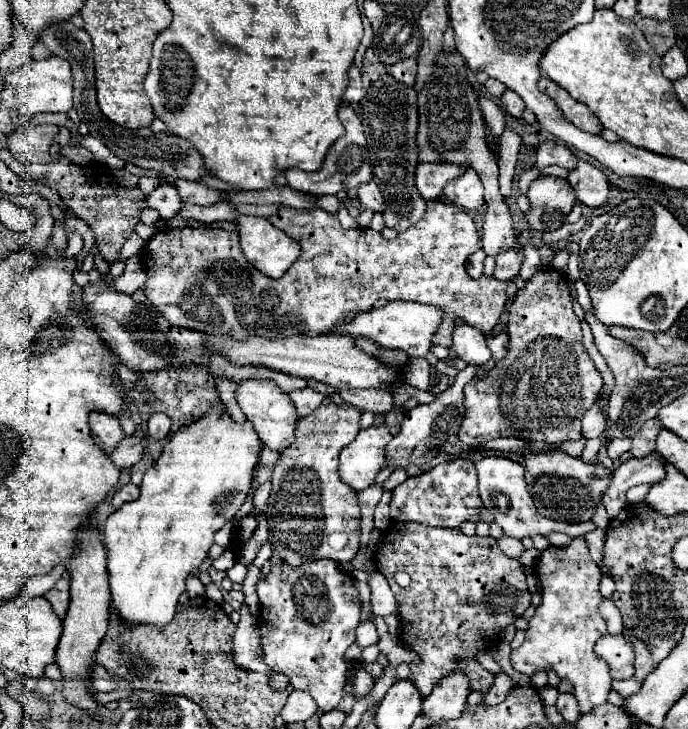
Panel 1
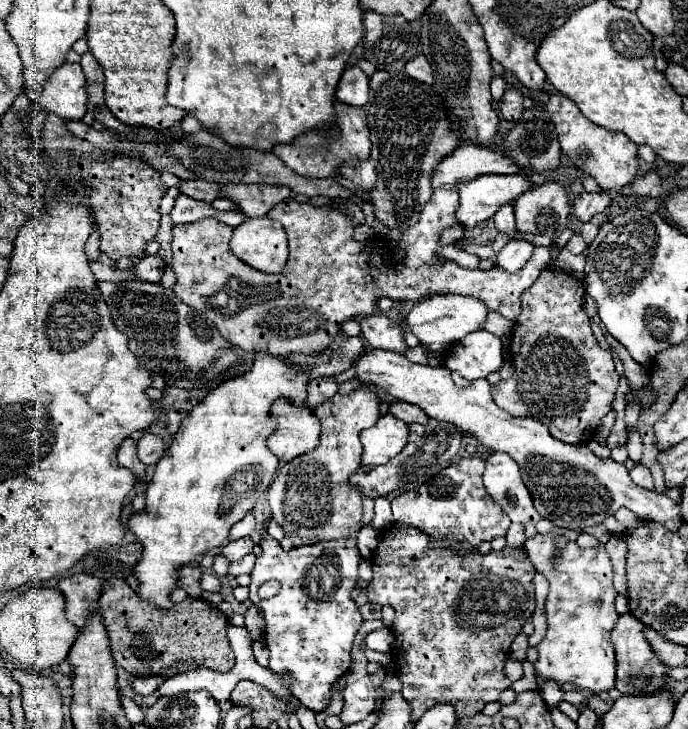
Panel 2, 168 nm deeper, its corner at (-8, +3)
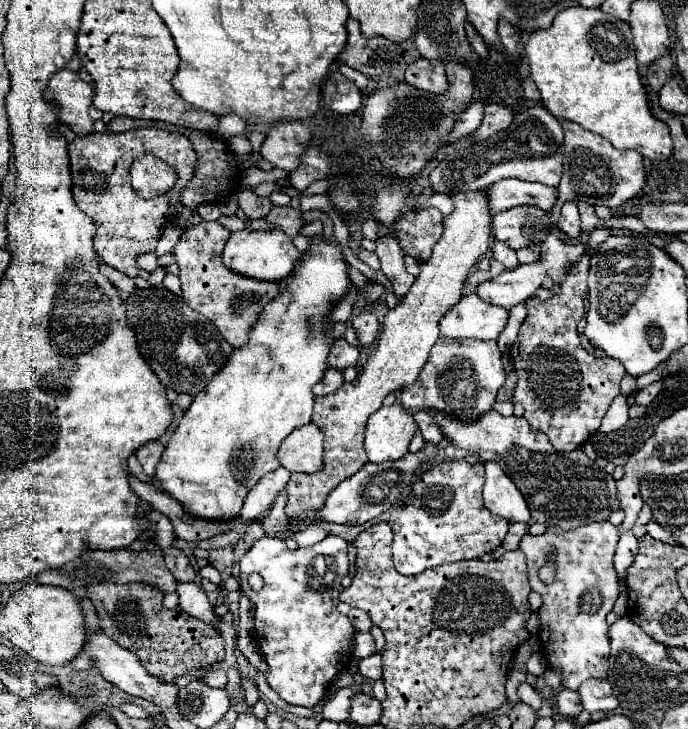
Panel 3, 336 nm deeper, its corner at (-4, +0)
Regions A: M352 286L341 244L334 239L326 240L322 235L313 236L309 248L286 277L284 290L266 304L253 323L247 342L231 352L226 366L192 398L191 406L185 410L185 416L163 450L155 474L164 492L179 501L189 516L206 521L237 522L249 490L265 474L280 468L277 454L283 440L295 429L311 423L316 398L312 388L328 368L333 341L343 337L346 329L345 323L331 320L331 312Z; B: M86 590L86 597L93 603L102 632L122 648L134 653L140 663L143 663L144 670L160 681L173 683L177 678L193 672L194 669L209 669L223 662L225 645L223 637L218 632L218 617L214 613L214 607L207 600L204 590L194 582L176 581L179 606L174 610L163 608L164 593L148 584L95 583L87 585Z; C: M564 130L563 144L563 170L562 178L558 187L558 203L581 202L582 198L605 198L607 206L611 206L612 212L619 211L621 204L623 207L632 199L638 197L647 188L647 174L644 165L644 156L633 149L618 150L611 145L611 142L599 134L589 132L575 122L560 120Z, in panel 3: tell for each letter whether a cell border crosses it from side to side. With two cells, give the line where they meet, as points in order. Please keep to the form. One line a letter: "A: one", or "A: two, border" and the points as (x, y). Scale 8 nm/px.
A: one
B: two, border (177, 607), (189, 615), (202, 619), (217, 629)
C: one

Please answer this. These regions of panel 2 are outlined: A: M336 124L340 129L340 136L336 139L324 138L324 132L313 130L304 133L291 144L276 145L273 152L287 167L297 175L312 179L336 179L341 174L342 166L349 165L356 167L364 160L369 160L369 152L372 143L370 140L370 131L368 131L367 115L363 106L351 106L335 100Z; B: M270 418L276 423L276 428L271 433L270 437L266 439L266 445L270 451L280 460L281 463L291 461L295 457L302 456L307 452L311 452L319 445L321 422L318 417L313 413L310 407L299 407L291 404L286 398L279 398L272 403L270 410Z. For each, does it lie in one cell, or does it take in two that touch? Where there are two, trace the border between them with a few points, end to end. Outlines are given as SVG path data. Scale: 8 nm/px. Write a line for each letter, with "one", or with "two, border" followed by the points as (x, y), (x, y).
A: one
B: one

